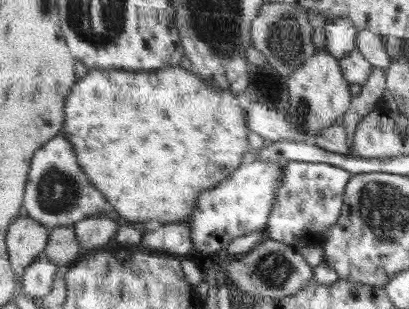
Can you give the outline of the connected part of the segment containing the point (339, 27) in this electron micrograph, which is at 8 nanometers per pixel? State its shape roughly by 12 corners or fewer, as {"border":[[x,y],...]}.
{"border":[[348,18],[324,26],[325,46],[339,59],[357,46],[357,32]]}

